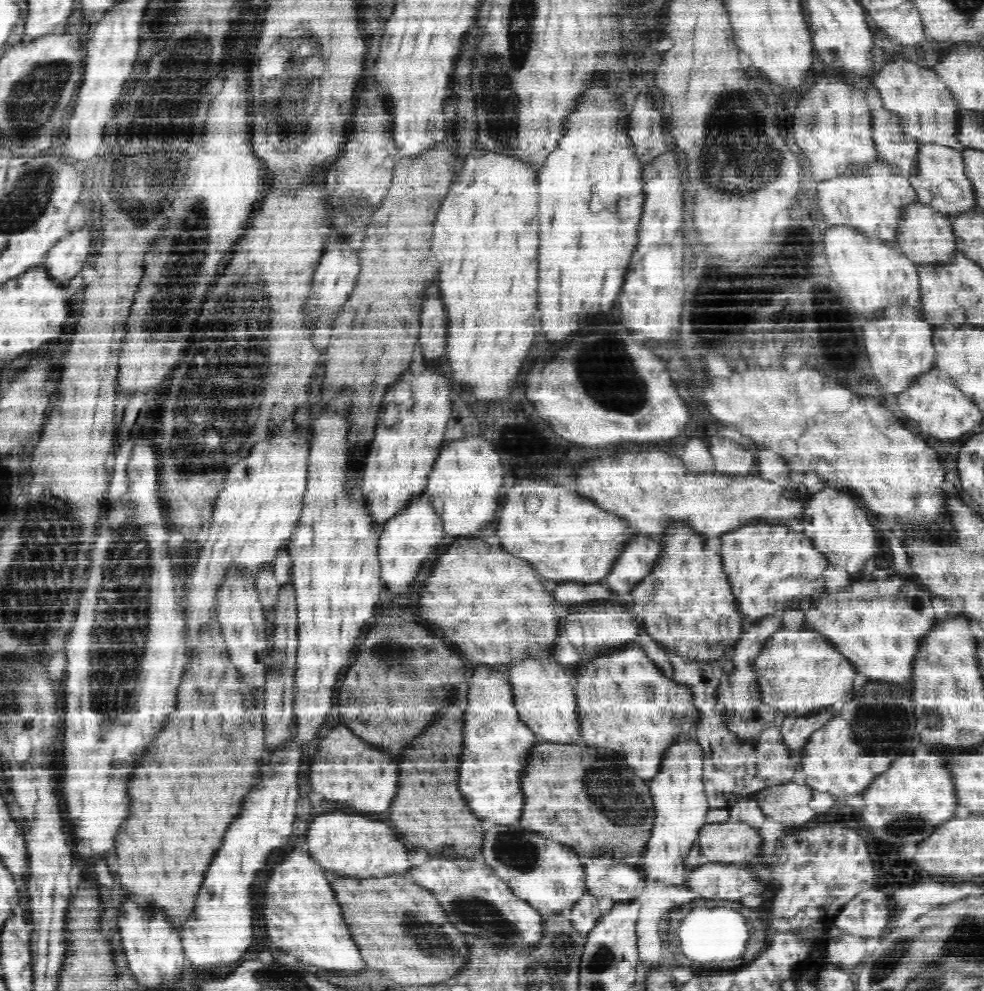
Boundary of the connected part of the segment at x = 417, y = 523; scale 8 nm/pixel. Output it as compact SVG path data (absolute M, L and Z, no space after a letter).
M424 492L406 510L402 510L394 518L391 518L379 536L377 547L380 552L380 578L382 584L390 590L394 596L404 596L412 590L414 582L418 580L418 574L424 568L424 562L430 558L438 558L442 540L446 536L444 525L440 516L436 514L430 497Z

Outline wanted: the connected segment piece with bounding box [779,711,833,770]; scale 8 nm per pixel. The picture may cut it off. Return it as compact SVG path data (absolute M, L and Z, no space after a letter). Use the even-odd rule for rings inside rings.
M832 711L810 715L786 714L780 725L780 735L788 747L788 756L794 763L794 770L800 768L801 757L812 734L822 728L831 718Z

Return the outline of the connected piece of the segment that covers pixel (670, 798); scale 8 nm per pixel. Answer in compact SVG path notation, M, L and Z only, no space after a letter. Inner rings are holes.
M695 735L684 737L668 749L662 772L652 779L650 788L656 807L656 822L652 838L644 852L646 864L644 874L648 881L664 883L666 886L688 888L689 878L694 868L687 867L690 849L697 846L700 833L707 825L710 806L706 801L702 781L702 751Z

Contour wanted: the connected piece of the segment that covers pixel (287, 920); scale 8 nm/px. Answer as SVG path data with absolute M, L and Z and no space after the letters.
M300 850L292 852L290 858L282 861L269 878L268 888L265 889L264 920L270 938L278 948L292 950L300 960L328 970L362 972L366 968L326 872L312 856Z

